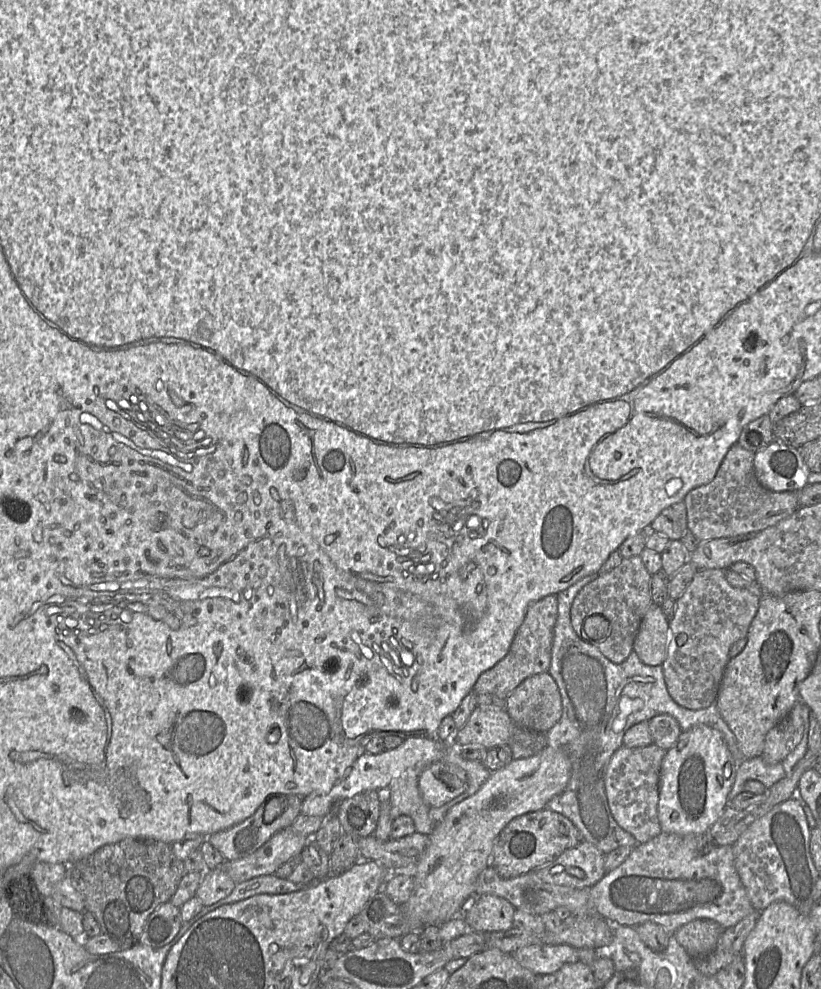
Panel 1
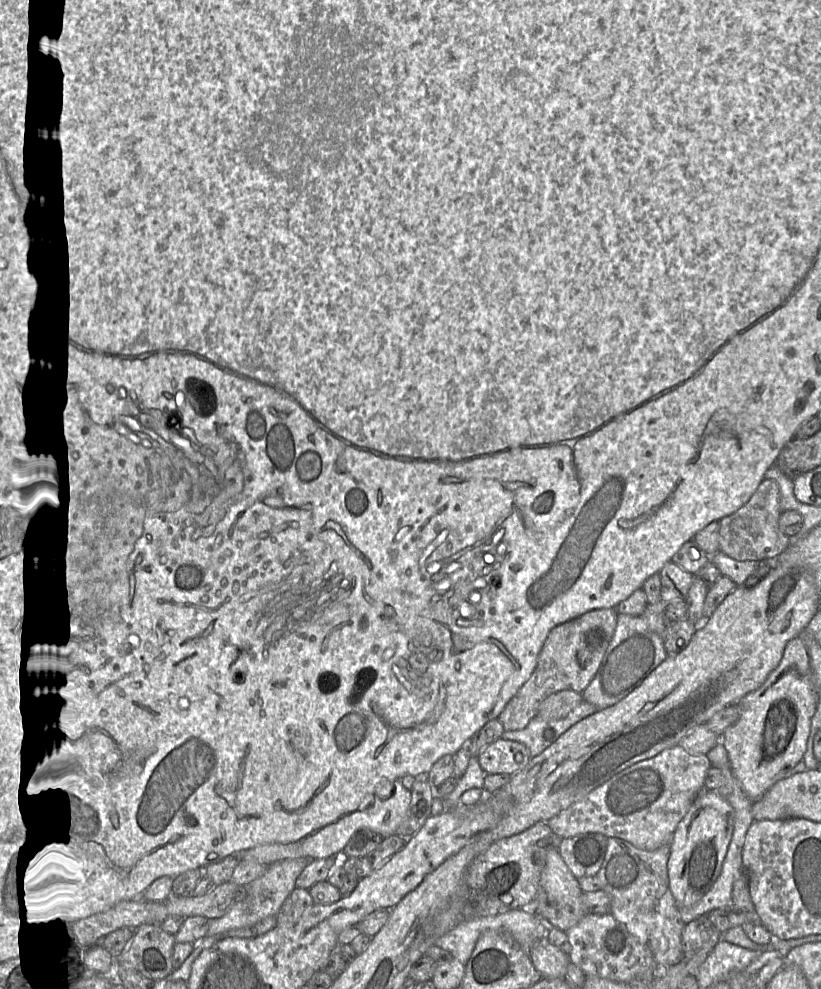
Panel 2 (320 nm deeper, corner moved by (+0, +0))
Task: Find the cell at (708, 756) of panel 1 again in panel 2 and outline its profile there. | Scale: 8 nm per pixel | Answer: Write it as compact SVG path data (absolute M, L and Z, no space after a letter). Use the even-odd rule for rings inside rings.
M703 788L670 840L669 887L678 908L698 903L719 877L731 841L735 811L718 792Z

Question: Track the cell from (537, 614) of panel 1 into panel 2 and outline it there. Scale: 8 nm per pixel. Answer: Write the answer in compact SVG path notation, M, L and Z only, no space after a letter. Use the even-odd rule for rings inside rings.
M614 608L591 610L554 627L540 651L537 666L530 678L510 699L498 716L505 731L525 728L537 716L541 703L562 690L582 693L597 673L617 625Z

